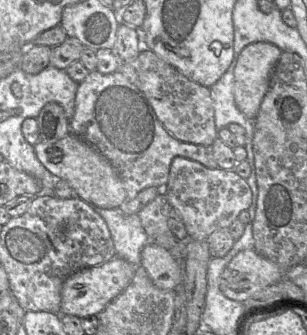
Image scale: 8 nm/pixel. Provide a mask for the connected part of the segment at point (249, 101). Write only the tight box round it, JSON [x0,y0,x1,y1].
[234,41,281,122]

